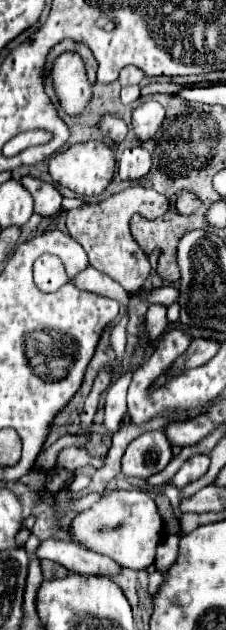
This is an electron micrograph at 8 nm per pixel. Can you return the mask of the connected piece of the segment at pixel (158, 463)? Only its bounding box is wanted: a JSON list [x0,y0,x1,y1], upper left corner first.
[122,431,172,479]

